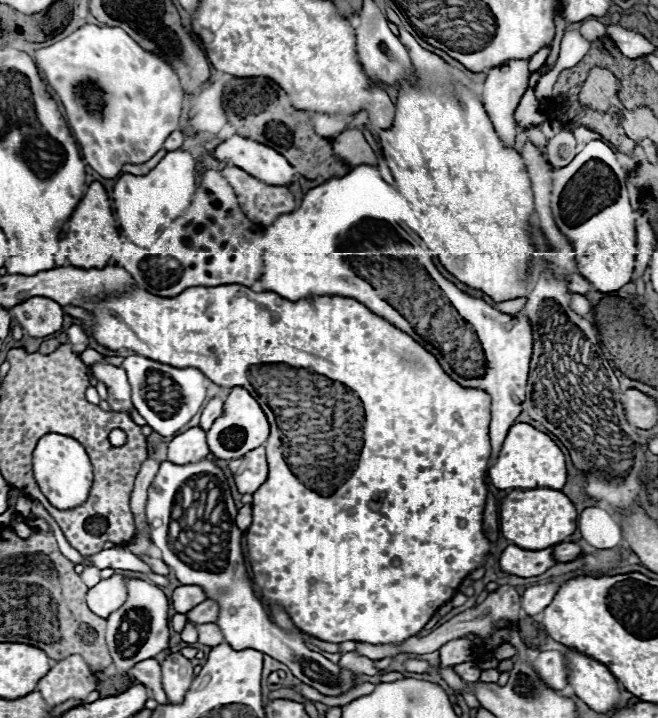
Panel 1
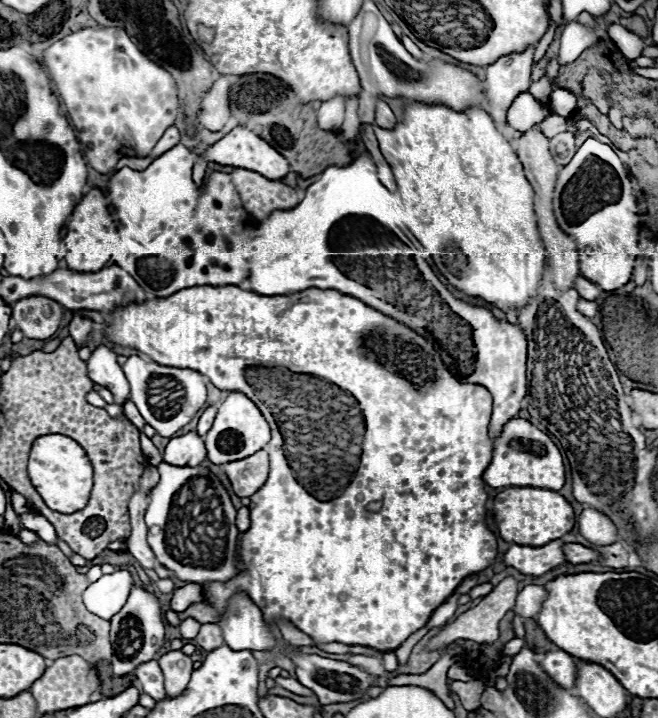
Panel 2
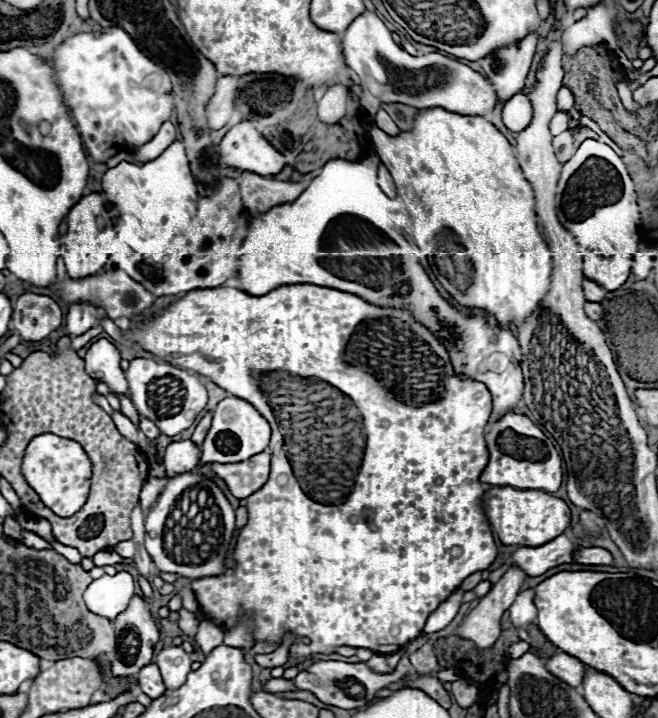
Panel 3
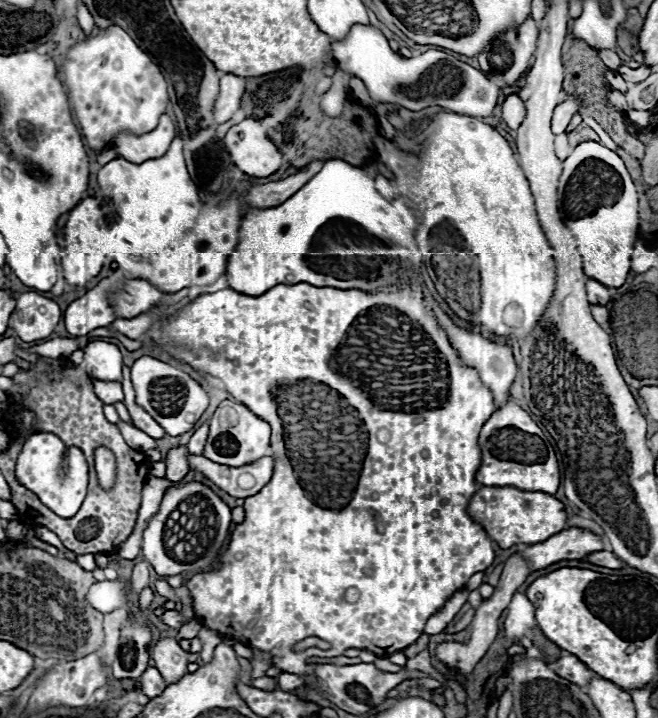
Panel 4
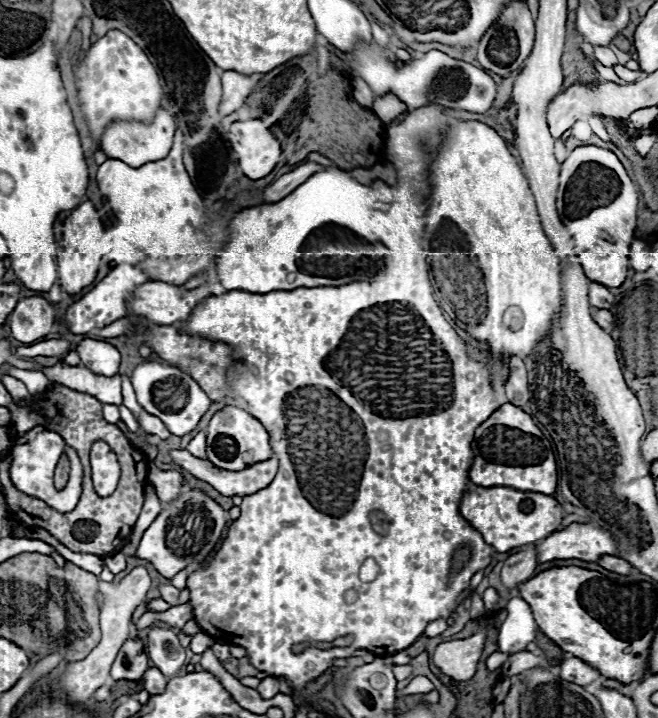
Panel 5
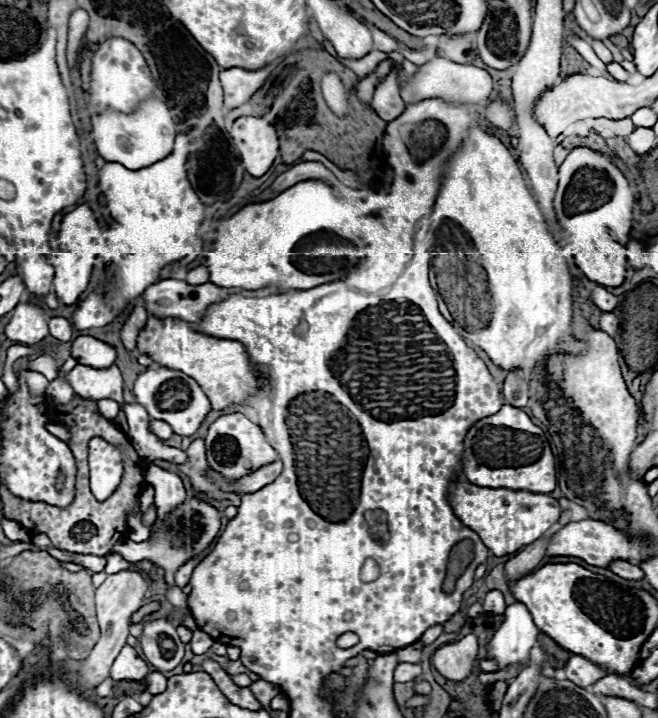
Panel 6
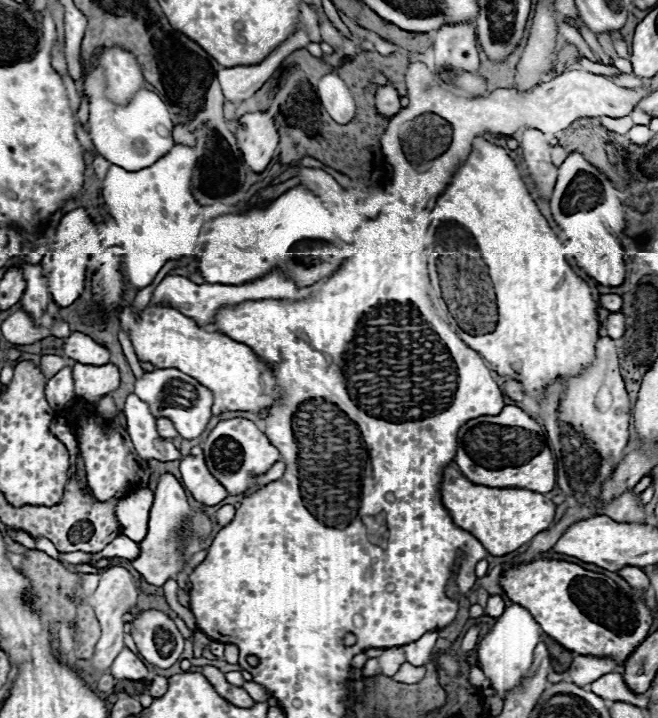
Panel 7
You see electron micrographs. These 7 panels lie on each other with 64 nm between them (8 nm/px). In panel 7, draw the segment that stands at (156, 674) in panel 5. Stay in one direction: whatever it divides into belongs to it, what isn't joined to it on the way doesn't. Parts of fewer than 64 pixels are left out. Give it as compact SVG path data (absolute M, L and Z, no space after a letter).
M154 676L152 682L150 682L150 686L148 686L148 692L150 692L152 698L156 698L156 696L162 696L166 692L166 688L168 688L168 678Z

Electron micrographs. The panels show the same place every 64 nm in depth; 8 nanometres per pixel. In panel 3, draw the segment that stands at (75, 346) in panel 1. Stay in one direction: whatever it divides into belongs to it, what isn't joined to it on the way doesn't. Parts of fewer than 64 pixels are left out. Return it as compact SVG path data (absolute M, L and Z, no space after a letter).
M76 304L76 306L70 306L70 310L68 310L66 328L68 328L70 336L80 336L80 334L88 332L90 328L94 328L100 322L100 318L106 318L102 308L96 308L90 304Z

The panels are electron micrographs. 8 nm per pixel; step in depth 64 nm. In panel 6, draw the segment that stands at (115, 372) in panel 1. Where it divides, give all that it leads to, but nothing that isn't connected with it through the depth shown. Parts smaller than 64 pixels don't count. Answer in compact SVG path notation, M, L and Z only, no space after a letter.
M80 336L72 340L72 356L80 364L92 366L96 370L106 370L116 362L116 350L110 344L92 336Z

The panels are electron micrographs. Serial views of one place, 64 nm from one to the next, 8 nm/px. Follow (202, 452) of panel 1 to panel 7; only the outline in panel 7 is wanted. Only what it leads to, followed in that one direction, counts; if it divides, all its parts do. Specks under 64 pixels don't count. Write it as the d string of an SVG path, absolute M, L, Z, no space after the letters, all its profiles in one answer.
M160 474L154 478L156 480L156 492L154 492L154 504L150 510L150 522L148 522L148 534L140 542L140 556L132 560L134 570L142 574L142 578L148 584L162 586L168 578L174 578L184 564L190 560L190 556L184 554L184 538L180 536L180 528L184 526L186 518L192 514L186 492L182 484L172 476L172 474Z

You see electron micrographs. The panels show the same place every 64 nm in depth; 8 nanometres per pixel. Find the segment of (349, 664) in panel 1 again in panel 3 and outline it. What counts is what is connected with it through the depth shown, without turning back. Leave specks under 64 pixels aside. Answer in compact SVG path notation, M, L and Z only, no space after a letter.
M374 654L370 660L366 660L366 664L368 664L374 672L380 672L380 674L388 674L388 672L390 672L390 668L388 668L388 664L386 664L386 658L380 656L380 654Z

